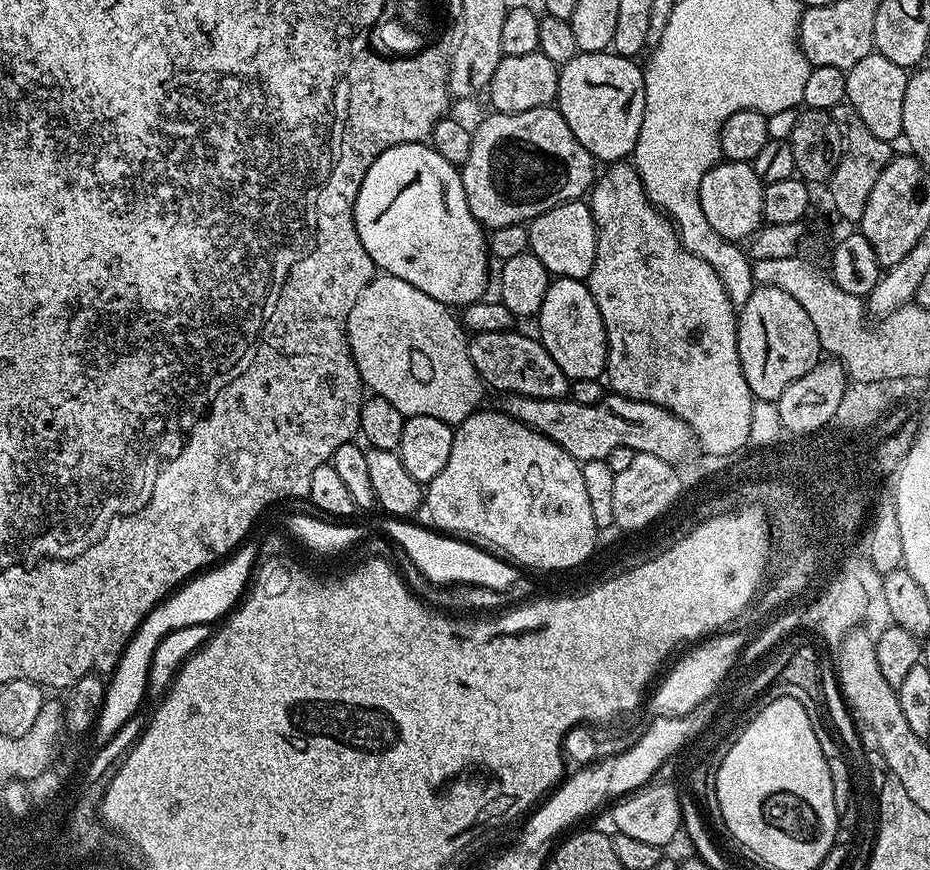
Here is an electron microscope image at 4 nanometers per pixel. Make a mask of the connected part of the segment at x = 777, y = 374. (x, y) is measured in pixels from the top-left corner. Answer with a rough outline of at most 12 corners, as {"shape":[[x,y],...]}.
{"shape":[[753,288],[736,345],[746,386],[775,402],[822,359],[810,314]]}

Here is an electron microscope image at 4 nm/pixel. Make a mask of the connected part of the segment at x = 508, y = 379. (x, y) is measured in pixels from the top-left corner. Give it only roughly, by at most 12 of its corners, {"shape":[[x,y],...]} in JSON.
{"shape":[[475,334],[470,362],[500,394],[565,399],[535,335]]}

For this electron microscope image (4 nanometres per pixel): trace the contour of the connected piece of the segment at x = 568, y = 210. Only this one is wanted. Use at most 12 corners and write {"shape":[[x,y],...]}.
{"shape":[[571,200],[527,225],[528,251],[553,277],[594,270],[591,207]]}

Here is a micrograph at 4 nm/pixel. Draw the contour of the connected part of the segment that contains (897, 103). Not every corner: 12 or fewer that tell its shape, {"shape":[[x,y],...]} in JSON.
{"shape":[[873,50],[846,72],[846,102],[878,138],[903,137],[909,73]]}

